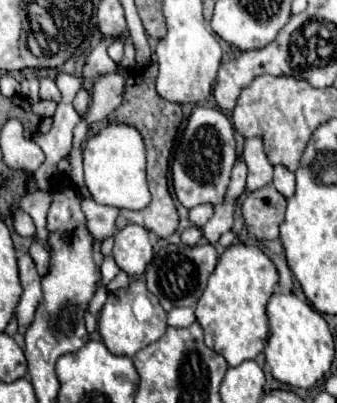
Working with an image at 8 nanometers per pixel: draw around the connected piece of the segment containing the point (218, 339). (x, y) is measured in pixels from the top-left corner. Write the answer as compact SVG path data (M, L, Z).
M229 246L209 276L209 284L195 306L197 322L205 332L207 348L221 354L229 366L239 366L245 360L255 360L263 352L269 334L265 306L273 294L279 274L273 262L257 246Z

